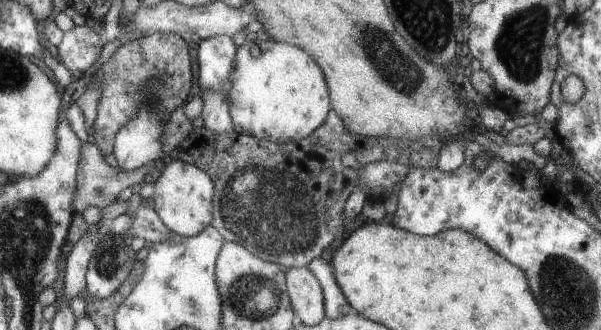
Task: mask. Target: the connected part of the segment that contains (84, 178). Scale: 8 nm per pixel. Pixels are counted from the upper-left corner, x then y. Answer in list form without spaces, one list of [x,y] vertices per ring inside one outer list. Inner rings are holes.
[[[88,141],[82,142],[78,160],[78,171],[76,172],[76,185],[73,189],[71,199],[73,212],[80,213],[89,205],[96,206],[97,208],[107,206],[109,202],[113,202],[117,199],[117,195],[121,190],[132,184],[141,182],[147,172],[151,170],[154,163],[154,161],[146,162],[139,168],[130,171],[121,171],[119,168],[113,168],[105,162],[95,143],[89,143]],[[97,192],[99,192],[99,194],[97,194]]]

